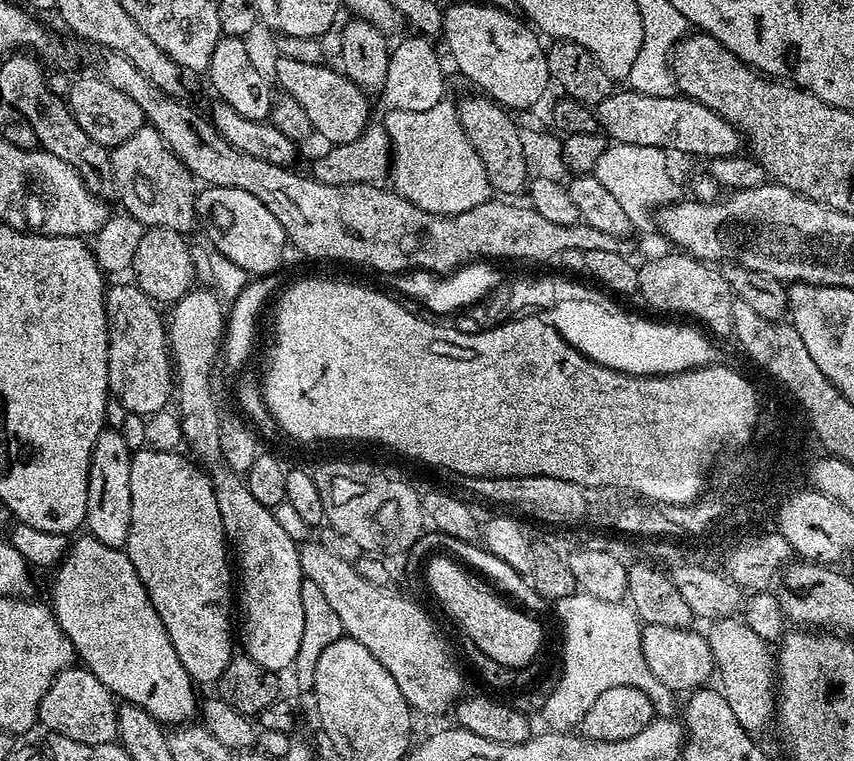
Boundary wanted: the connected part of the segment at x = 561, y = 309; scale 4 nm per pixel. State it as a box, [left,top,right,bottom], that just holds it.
[546,300,664,376]

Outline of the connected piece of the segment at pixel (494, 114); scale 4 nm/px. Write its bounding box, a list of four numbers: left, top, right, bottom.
[456,94,530,198]

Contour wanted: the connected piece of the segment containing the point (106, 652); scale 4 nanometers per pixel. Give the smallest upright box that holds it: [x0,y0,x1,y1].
[50,534,198,726]

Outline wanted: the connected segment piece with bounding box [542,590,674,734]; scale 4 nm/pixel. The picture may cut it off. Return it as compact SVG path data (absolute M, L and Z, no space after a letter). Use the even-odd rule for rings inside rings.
M579 590L555 601L556 616L564 631L564 665L558 671L554 694L546 702L542 713L547 727L553 732L571 733L579 729L586 710L598 694L618 686L637 688L647 692L653 709L660 710L674 700L668 688L650 685L646 658L640 649L641 621L627 603L602 602L602 598L587 596Z

